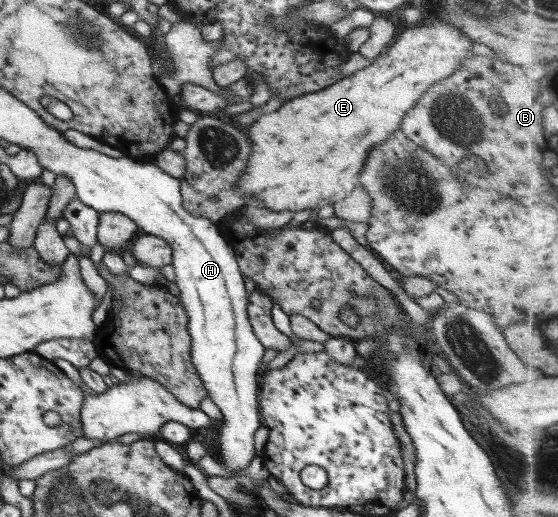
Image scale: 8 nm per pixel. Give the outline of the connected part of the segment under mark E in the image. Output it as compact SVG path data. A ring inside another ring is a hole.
M433 20L429 21L429 25L423 23L409 27L369 66L352 73L353 77L345 76L315 93L303 93L288 99L280 109L263 114L249 126L248 138L253 143L253 155L249 159L247 173L239 181L243 195L251 197L255 191L255 195L263 201L263 207L267 203L273 211L293 212L302 209L317 212L324 205L347 197L360 183L359 173L371 147L385 143L393 131L399 129L405 113L419 101L430 85L457 73L464 61L473 56L473 43L471 38L465 37L459 29L445 21Z

